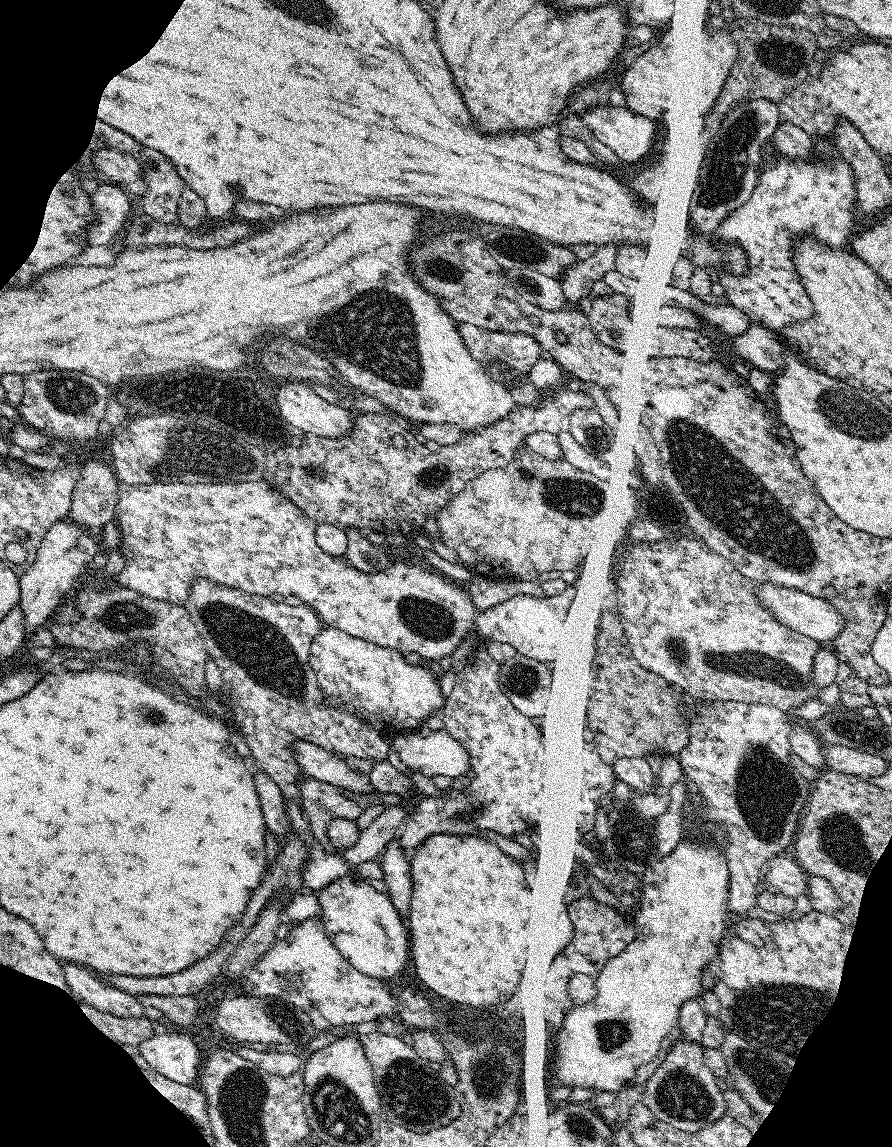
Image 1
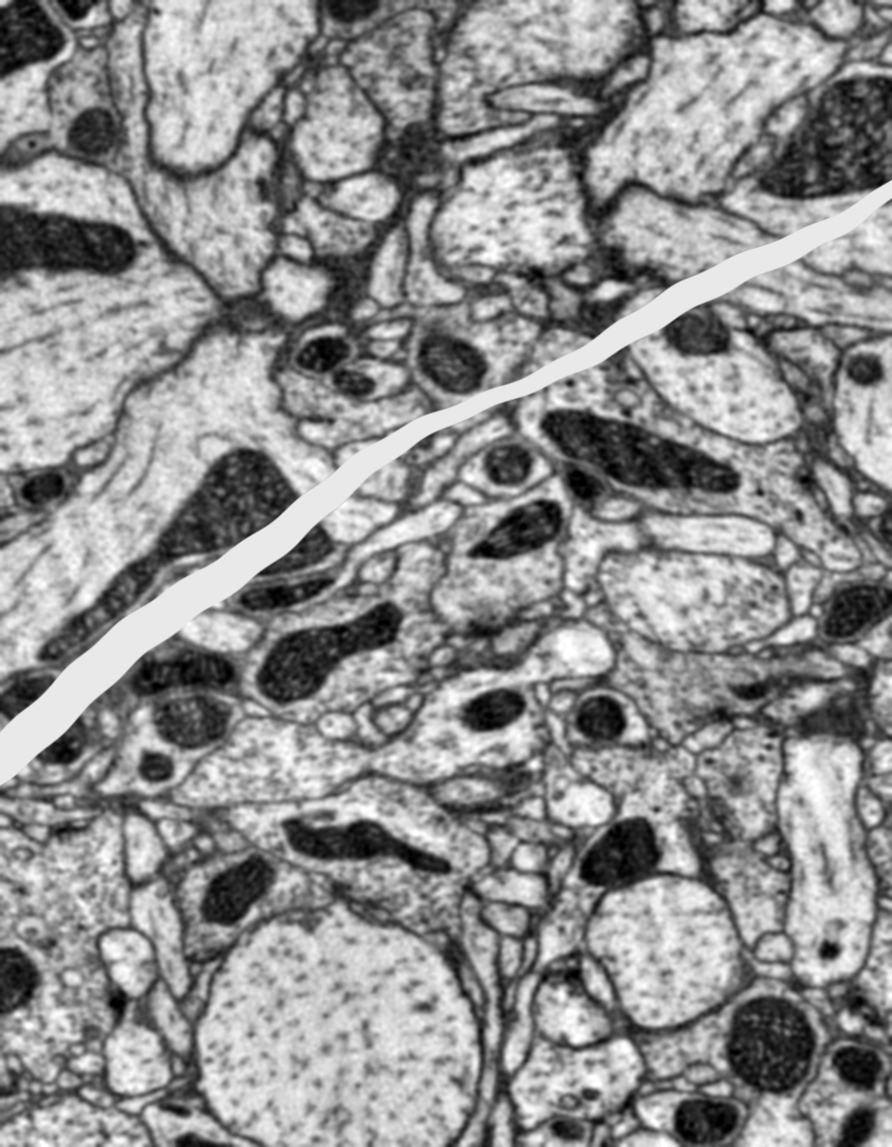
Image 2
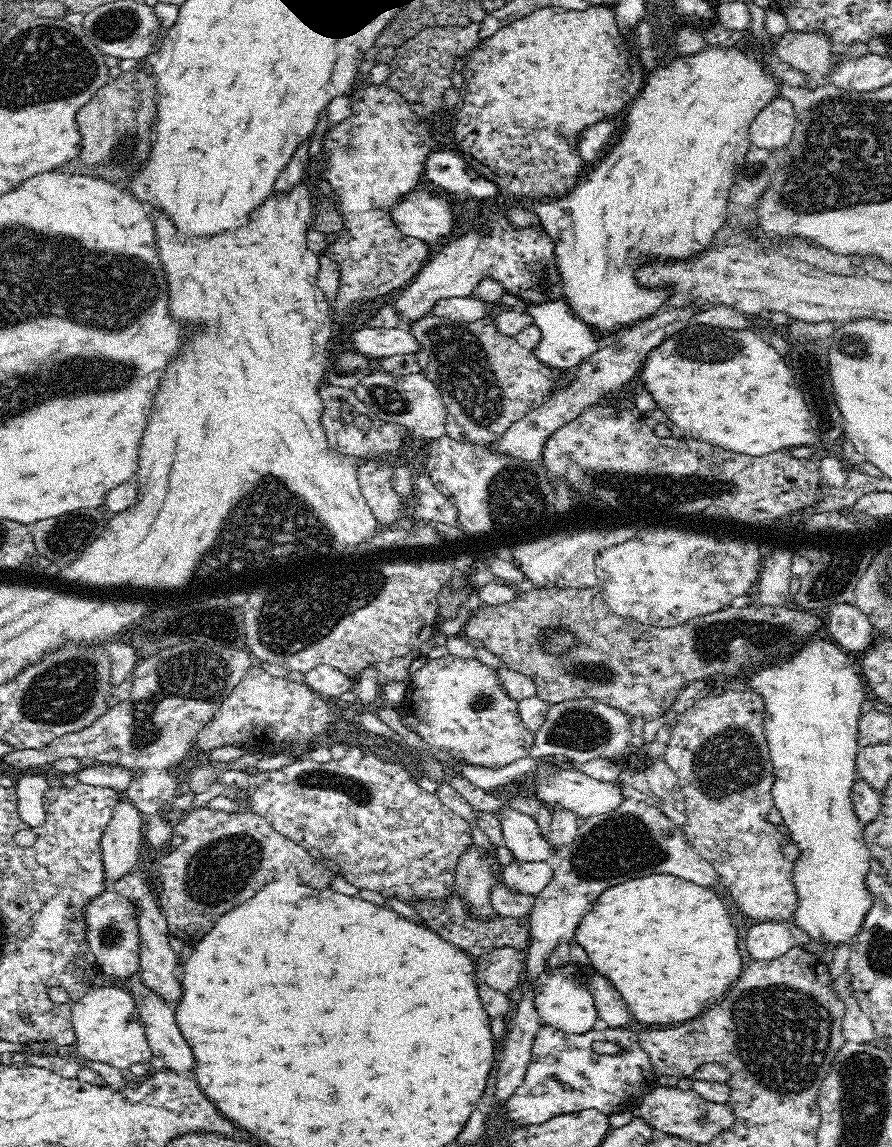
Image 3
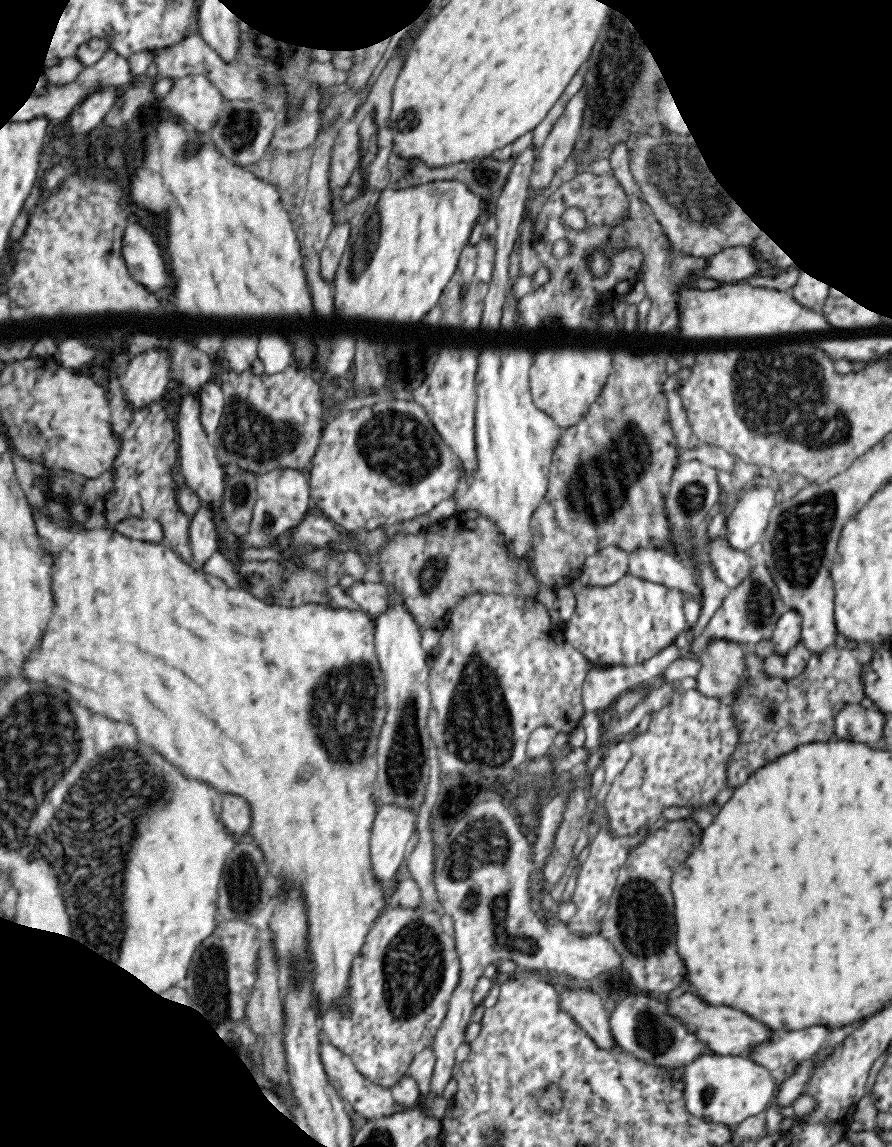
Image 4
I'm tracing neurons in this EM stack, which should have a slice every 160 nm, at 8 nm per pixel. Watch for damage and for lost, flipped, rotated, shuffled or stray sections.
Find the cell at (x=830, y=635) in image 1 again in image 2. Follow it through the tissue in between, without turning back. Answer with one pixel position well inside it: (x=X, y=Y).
(x=737, y=536)

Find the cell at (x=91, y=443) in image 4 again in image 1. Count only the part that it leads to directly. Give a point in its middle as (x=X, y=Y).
(x=666, y=78)

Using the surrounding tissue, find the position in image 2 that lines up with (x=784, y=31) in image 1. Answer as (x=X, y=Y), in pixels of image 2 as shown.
(x=389, y=26)

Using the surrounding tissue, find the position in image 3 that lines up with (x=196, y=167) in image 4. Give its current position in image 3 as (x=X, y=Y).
(x=713, y=140)

